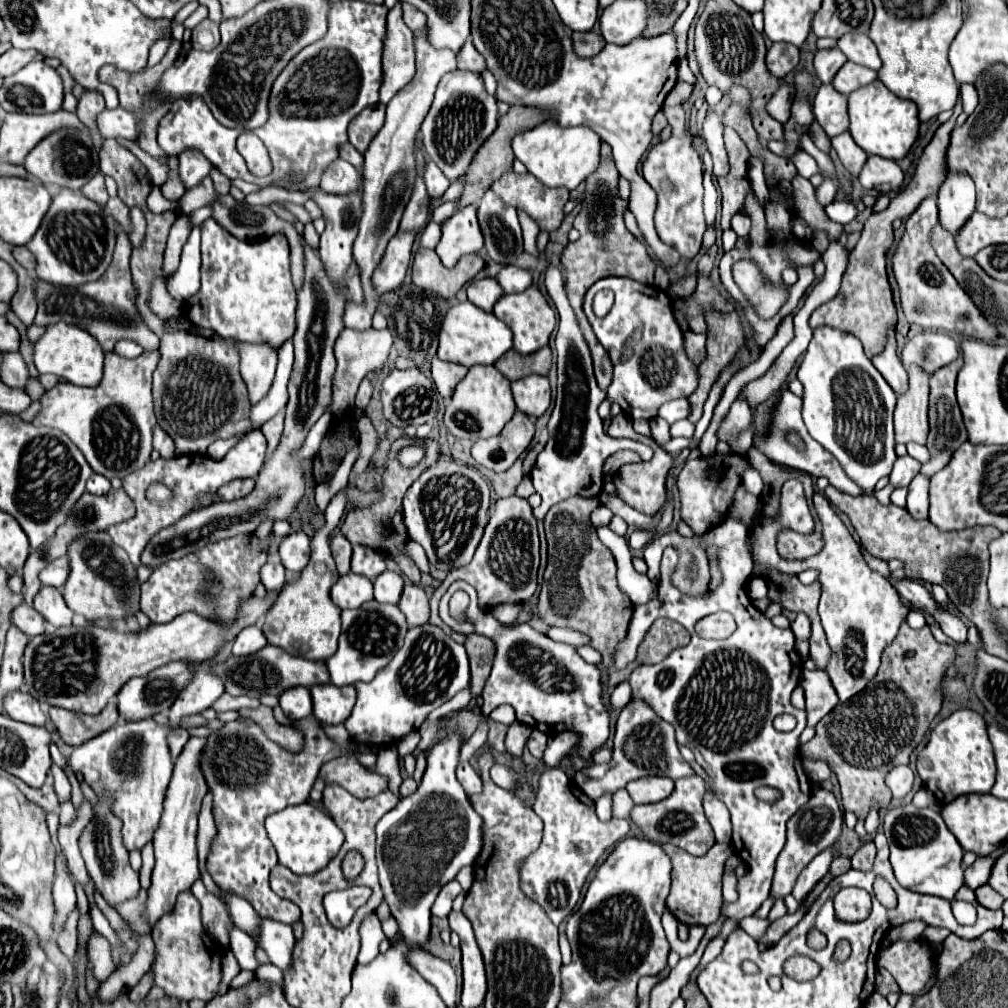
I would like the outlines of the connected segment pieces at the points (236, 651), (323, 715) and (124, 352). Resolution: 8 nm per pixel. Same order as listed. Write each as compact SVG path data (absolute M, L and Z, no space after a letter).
M247 626L237 634L233 642L233 656L255 654L261 648L265 648L265 644L267 644L267 638L263 636L263 632L257 626Z
M317 684L311 688L313 714L321 724L341 724L347 720L355 706L353 686L333 686Z
M119 340L115 344L115 352L119 356L125 356L125 358L135 358L135 356L139 356L143 352L143 348L135 340Z

